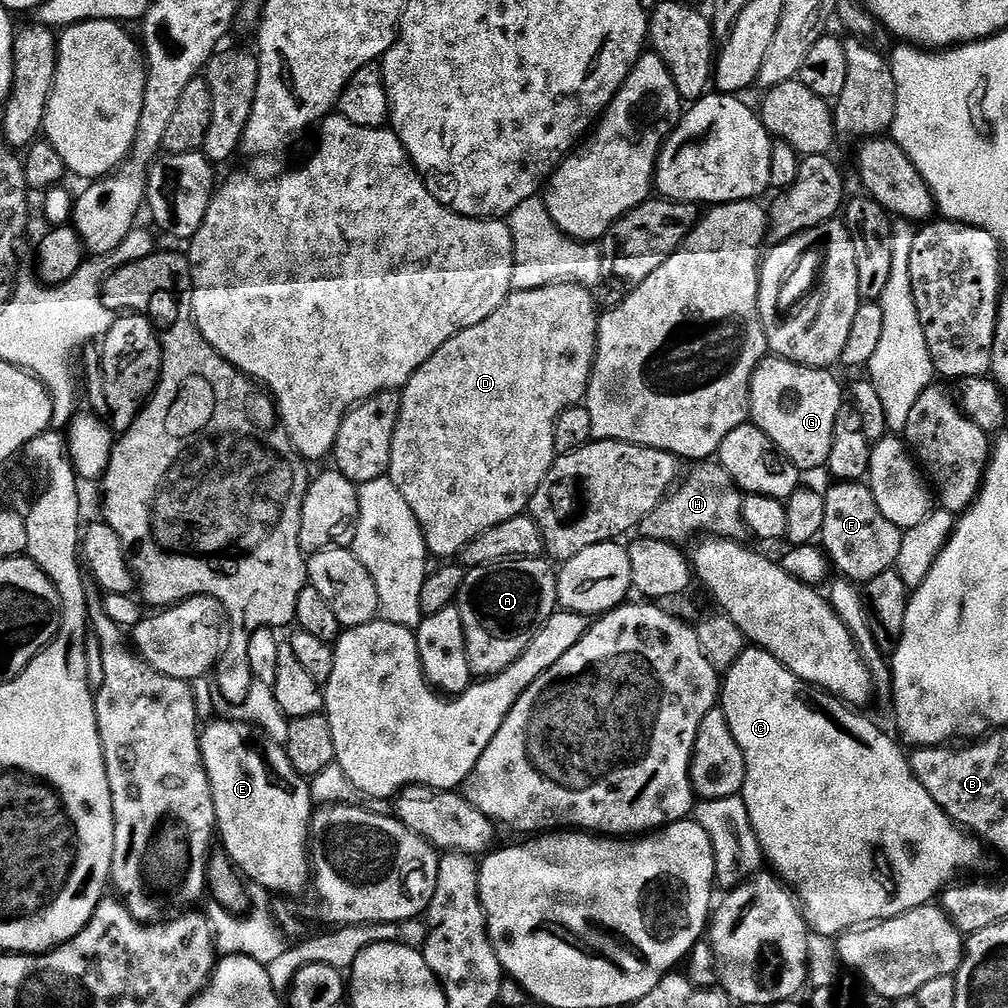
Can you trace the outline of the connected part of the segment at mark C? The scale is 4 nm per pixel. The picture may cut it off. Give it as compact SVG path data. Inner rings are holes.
M755 646L745 647L741 656L728 667L722 676L722 687L718 707L726 714L726 722L730 726L730 734L734 734L734 742L744 755L746 762L746 782L744 783L743 797L746 802L746 810L750 814L750 826L754 826L754 834L760 843L760 850L765 861L768 860L771 871L776 874L798 897L802 905L802 913L805 923L813 933L820 936L835 938L841 932L856 928L860 924L873 924L876 920L889 920L898 914L906 914L906 910L914 910L923 904L933 903L945 888L953 883L955 876L976 868L984 860L986 848L975 836L969 834L959 824L955 824L930 798L930 793L912 769L912 761L909 753L903 752L874 721L868 716L863 716L863 711L849 706L842 700L823 691L813 690L804 681L799 680L778 658L771 656L769 652ZM881 852L892 876L875 876L876 855Z

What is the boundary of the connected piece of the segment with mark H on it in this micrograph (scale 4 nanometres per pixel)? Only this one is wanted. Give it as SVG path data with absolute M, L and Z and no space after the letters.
M700 462L693 468L696 469L688 477L685 475L665 496L664 501L643 520L638 529L639 535L646 540L669 540L677 546L683 545L683 540L701 534L705 537L720 536L723 540L743 541L749 535L742 518L745 493L741 492L734 478L730 478L728 471L719 462Z

